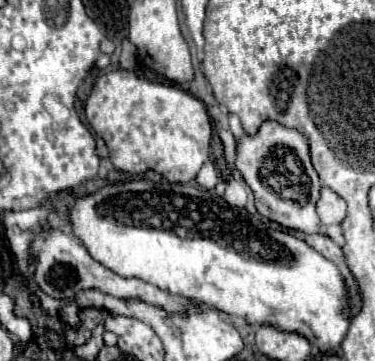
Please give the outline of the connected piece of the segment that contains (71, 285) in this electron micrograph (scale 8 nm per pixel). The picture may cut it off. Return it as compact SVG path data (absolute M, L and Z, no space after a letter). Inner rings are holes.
M45 228L37 240L33 242L33 256L37 256L37 268L35 268L35 282L41 292L55 296L55 298L73 298L77 290L83 288L99 288L105 294L129 300L139 298L147 304L161 306L167 312L185 312L185 300L179 296L173 296L149 282L143 282L139 278L123 278L109 268L105 268L101 262L93 260L87 248L71 234L65 234L61 230L49 230Z

